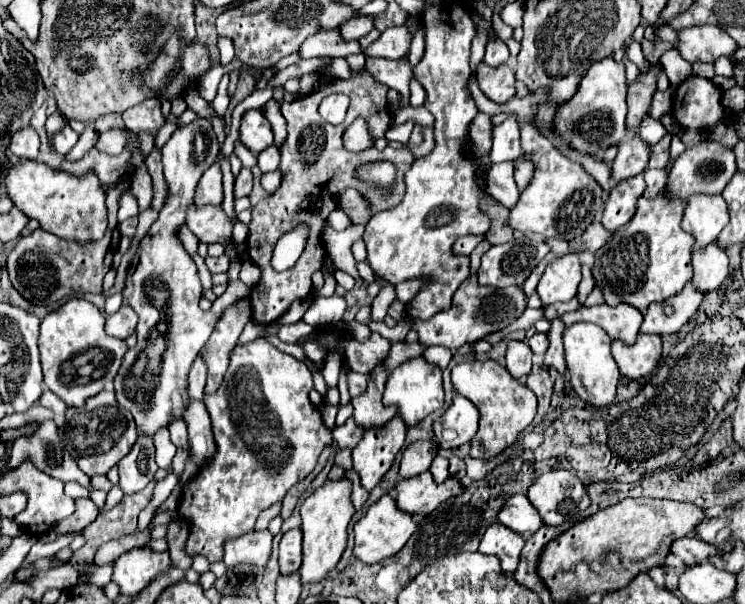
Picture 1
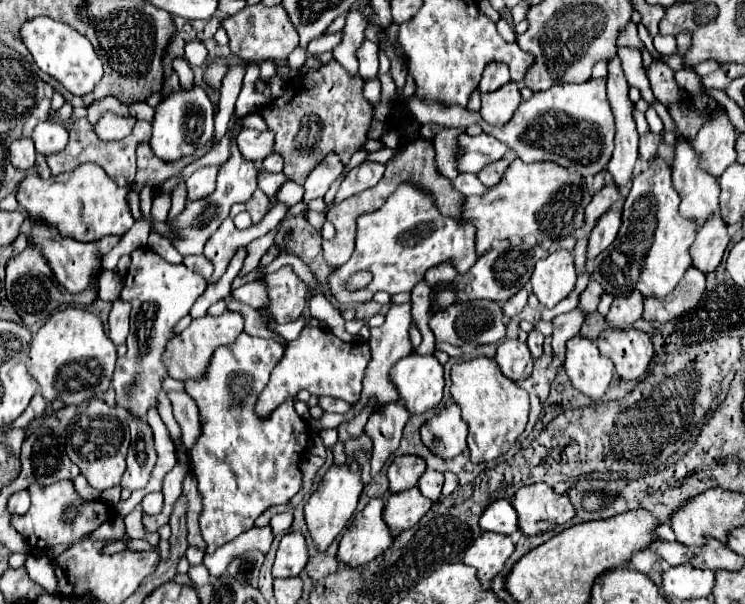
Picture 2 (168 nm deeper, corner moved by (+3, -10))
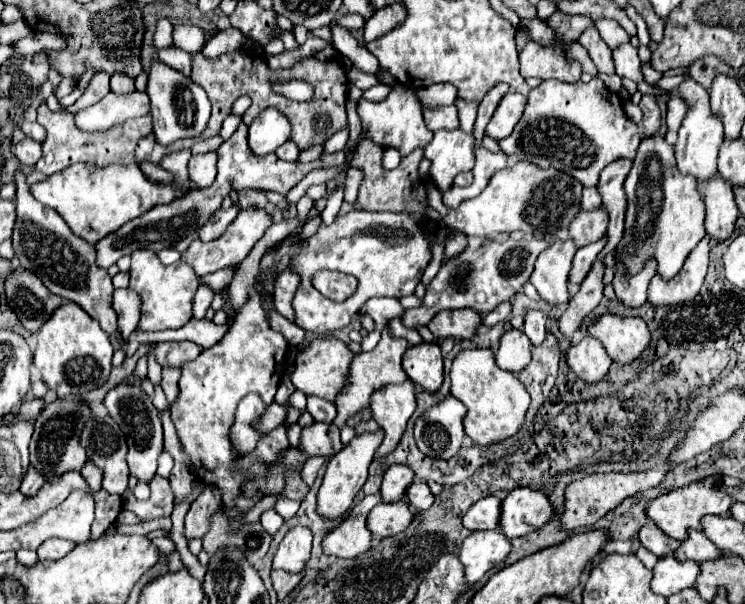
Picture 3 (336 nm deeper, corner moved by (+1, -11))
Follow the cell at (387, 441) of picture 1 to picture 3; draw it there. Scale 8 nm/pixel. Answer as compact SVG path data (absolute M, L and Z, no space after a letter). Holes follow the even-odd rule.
M406 380L404 384L386 384L372 394L370 408L374 420L386 432L382 444L376 450L376 458L382 458L396 448L406 430L408 418L416 410L416 386L412 380Z

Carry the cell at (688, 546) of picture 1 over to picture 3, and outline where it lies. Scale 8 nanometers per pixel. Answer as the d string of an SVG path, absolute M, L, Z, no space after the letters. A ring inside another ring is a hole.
M644 524L642 530L638 532L638 540L642 542L644 548L648 548L656 556L672 554L680 546L678 540L672 540L670 536L666 536L664 532L660 532L658 526L648 526L648 524Z

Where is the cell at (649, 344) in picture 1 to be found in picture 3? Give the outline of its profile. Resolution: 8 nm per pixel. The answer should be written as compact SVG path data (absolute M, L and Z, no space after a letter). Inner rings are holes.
M602 314L588 324L588 334L600 340L608 356L620 364L632 362L650 342L648 326L638 316Z

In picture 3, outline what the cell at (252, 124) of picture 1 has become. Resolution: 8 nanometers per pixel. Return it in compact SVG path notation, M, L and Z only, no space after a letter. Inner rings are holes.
M270 106L262 110L250 124L248 144L252 152L256 152L258 156L266 156L270 152L276 152L276 148L290 138L290 132L292 126L288 118L278 108Z

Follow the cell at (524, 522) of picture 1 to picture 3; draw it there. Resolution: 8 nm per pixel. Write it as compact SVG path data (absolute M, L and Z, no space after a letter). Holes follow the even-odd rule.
M486 496L478 500L462 518L464 528L468 530L496 530L500 520L500 498Z

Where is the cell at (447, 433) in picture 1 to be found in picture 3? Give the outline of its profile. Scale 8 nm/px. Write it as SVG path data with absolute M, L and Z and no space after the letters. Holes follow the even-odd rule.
M446 396L438 404L430 406L414 426L418 448L430 458L452 458L462 446L464 416L466 408L454 396Z

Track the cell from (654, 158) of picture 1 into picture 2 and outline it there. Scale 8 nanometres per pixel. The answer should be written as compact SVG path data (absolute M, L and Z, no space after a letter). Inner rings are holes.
M646 133L640 137L640 157L644 161L652 161L656 157L656 149L660 145L662 137L660 135L654 135L654 133Z

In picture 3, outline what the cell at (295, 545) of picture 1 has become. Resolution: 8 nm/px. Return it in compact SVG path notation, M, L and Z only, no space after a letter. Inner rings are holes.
M294 526L282 538L272 568L280 568L286 572L302 572L310 560L310 546L312 546L312 532L304 526Z

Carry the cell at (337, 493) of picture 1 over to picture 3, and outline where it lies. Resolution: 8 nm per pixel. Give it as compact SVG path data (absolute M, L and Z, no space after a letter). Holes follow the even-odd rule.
M378 428L376 432L364 432L360 436L354 436L336 456L330 458L328 462L328 468L326 468L326 474L322 478L322 486L320 486L320 492L318 492L318 512L324 516L324 518L330 518L330 520L336 520L338 516L342 516L354 496L358 494L358 490L364 486L366 482L366 476L368 476L368 468L370 468L370 462L374 458L374 452L376 448L380 446L384 438L384 430Z

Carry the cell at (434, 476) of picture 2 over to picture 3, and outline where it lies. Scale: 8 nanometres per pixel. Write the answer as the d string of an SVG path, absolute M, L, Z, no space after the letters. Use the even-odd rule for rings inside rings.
M416 480L406 492L406 500L408 500L408 504L414 512L422 512L422 510L428 510L434 504L434 494L426 486L426 482Z

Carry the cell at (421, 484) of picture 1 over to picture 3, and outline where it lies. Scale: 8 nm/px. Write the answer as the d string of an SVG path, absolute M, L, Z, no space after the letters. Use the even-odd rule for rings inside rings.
M404 498L400 502L394 504L376 504L372 508L372 512L368 514L366 522L368 522L368 530L374 536L386 538L392 534L400 534L404 532L404 528L408 528L408 524L412 522L412 512L408 508L408 504L404 504Z

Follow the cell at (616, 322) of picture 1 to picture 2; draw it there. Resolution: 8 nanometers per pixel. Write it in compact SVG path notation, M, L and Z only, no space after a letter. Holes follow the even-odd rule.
M634 291L628 299L614 299L606 323L612 329L630 329L642 317L642 295Z

